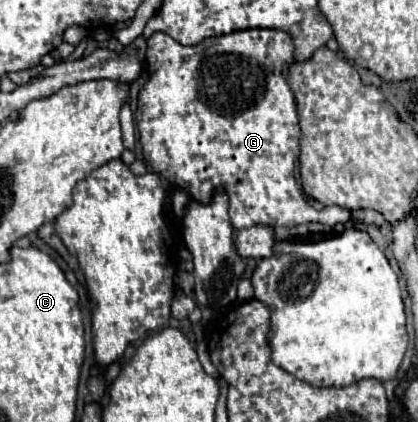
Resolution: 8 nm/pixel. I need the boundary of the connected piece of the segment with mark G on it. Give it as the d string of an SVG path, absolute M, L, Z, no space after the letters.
M249 28L207 38L197 46L181 46L171 36L155 32L147 44L149 82L139 92L135 120L143 154L157 174L185 188L197 202L209 202L213 188L223 186L229 194L229 216L235 230L251 228L253 224L279 228L321 222L335 226L351 220L351 212L341 206L327 206L323 212L317 212L293 178L301 132L295 98L287 84L287 68L293 62L293 40L287 32Z

